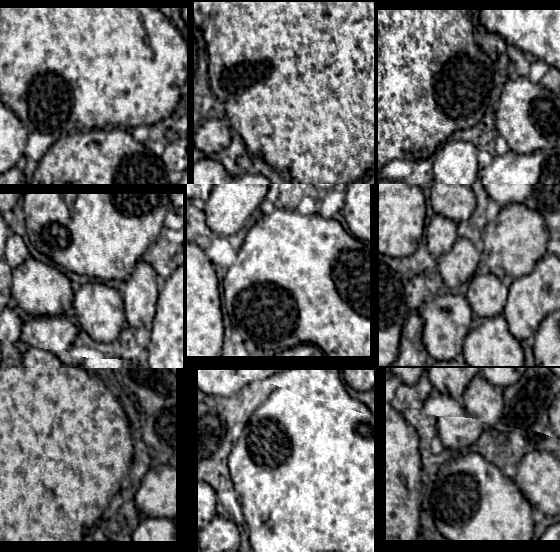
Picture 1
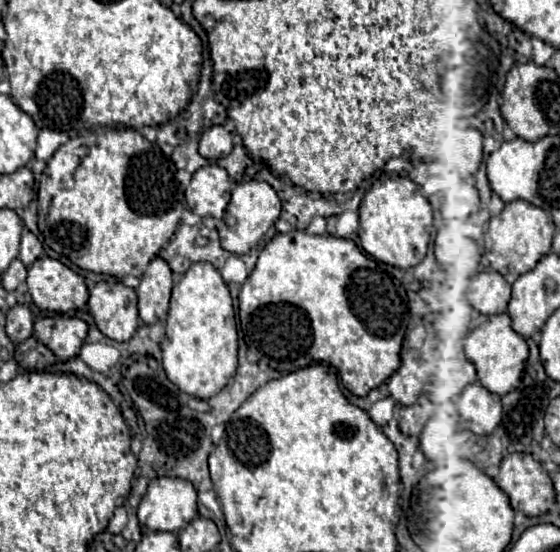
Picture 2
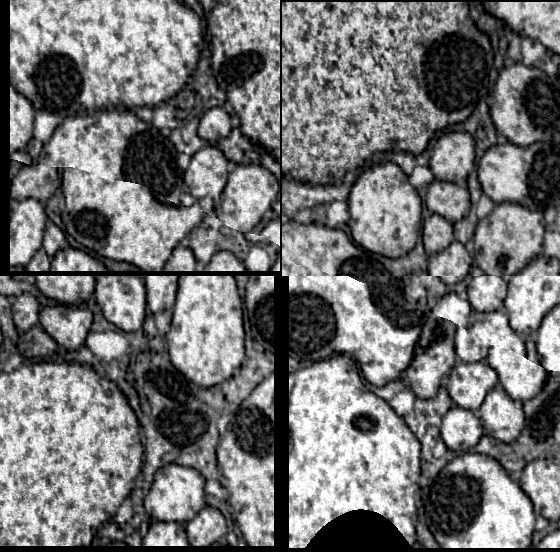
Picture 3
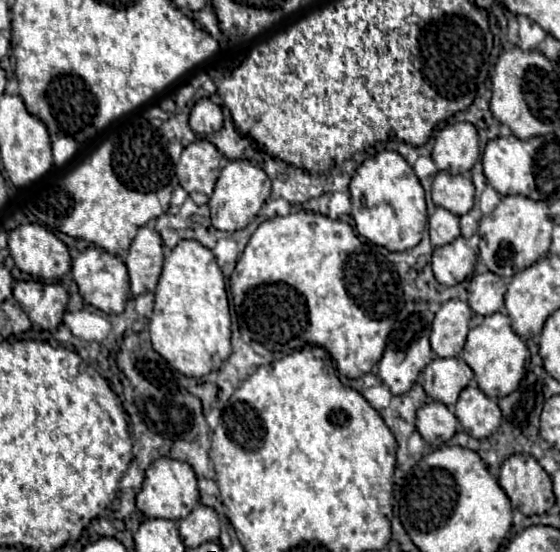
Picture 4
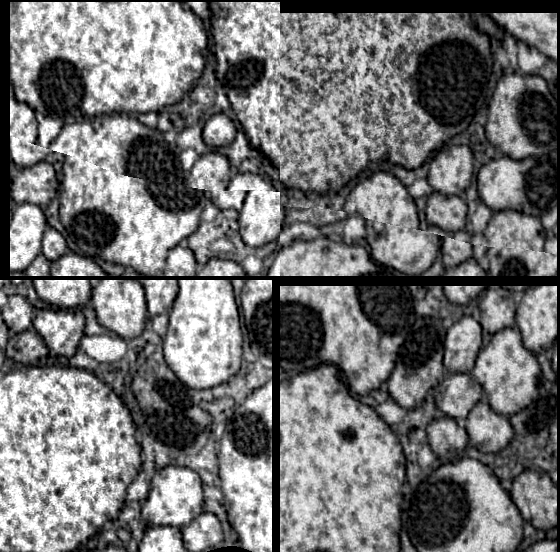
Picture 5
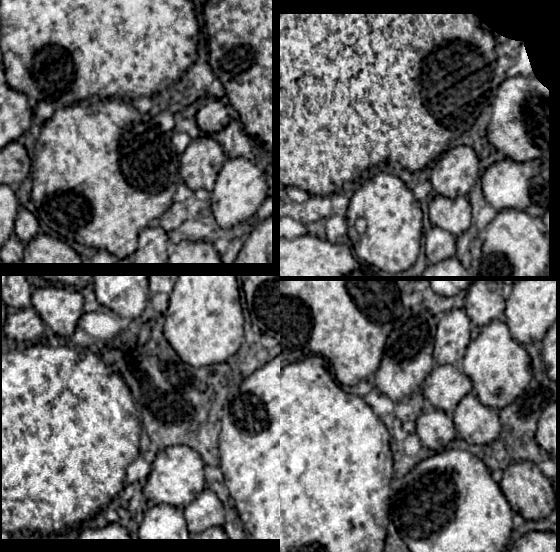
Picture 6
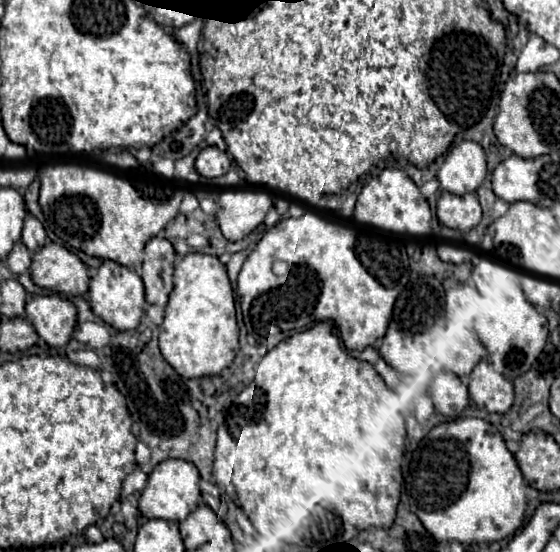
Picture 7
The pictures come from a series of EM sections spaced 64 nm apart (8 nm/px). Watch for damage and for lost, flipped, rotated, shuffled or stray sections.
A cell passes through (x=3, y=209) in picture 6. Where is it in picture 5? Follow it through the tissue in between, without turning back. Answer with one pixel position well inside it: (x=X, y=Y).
(x=23, y=242)

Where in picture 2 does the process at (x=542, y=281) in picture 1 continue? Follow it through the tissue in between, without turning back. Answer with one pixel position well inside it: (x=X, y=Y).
(x=537, y=295)

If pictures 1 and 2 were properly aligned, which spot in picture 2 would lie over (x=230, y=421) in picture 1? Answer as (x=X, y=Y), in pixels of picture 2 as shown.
(x=210, y=423)

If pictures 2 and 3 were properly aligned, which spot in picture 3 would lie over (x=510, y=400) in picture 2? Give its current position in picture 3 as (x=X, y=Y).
(x=531, y=406)

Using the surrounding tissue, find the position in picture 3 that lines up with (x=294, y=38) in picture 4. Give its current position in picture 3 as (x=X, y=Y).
(x=299, y=56)

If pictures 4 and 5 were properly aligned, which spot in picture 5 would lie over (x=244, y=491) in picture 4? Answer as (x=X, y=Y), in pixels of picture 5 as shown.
(x=247, y=499)

